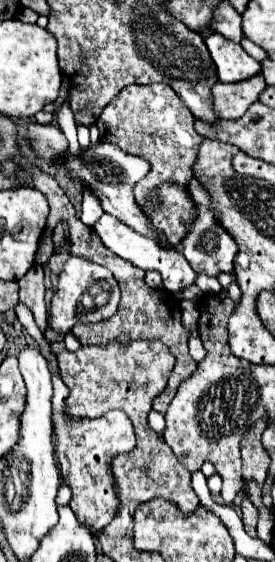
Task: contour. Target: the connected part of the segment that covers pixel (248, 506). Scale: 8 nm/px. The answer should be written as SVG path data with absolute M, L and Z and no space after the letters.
M243 491L243 503L241 503L241 517L243 517L243 525L245 525L245 531L249 535L255 537L255 527L257 527L257 519L259 519L259 509L251 503L251 497L247 491Z

